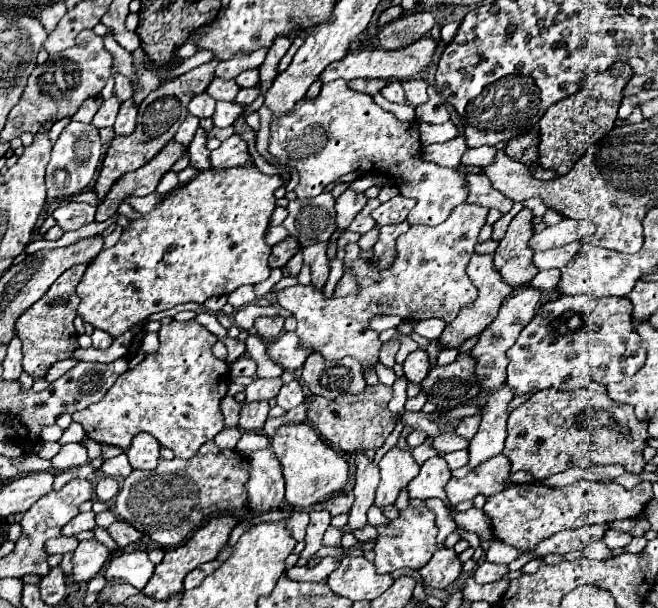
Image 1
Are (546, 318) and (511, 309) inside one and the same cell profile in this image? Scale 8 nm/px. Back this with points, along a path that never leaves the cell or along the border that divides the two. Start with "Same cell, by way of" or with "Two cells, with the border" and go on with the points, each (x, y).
Two cells, with the border (506, 383), (507, 367), (509, 364), (508, 350), (516, 343), (520, 332), (536, 316), (539, 306)

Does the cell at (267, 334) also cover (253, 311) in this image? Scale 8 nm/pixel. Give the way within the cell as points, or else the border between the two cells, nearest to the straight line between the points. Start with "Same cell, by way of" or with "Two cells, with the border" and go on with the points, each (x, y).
Two cells, with the border (254, 327), (255, 321), (261, 317), (281, 316), (285, 319)

